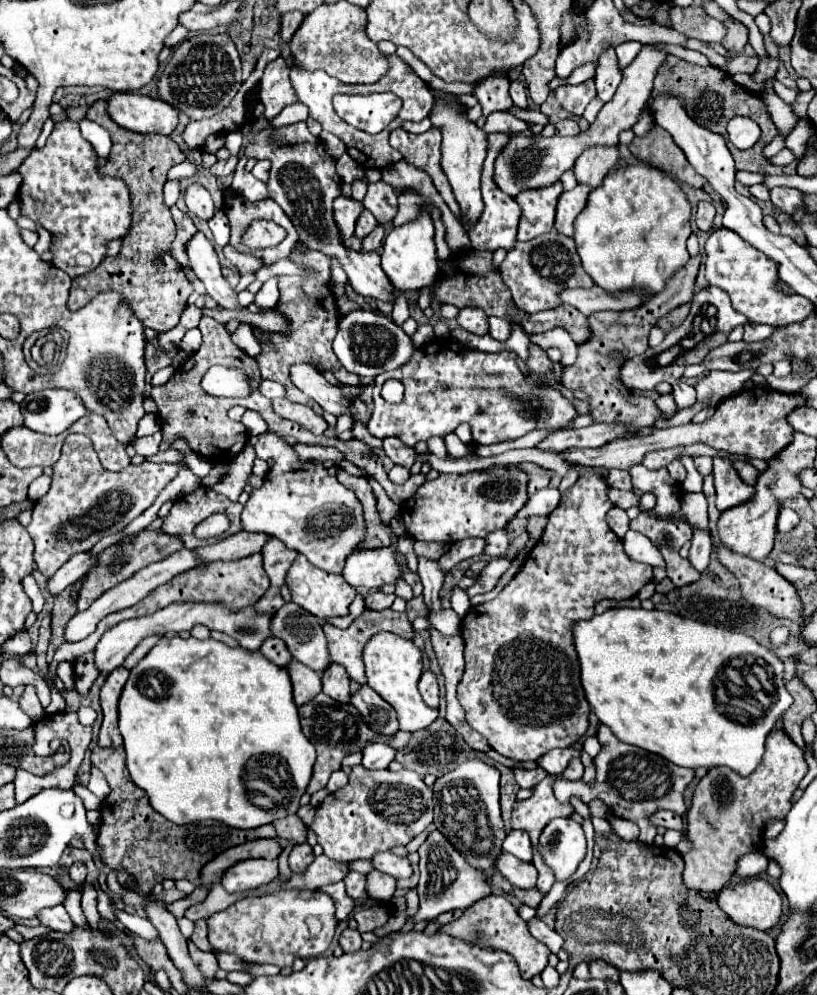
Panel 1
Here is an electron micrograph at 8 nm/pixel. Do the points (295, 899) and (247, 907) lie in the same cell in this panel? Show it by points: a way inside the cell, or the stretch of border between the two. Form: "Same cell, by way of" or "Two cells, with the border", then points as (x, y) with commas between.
Same cell, by way of (274, 911)

